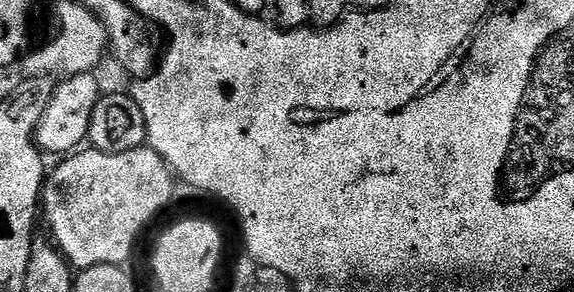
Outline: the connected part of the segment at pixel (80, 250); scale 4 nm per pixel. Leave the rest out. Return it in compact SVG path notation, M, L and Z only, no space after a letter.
M85 148L80 152L74 152L61 162L57 167L48 171L44 186L41 187L40 205L43 207L43 222L49 225L48 233L51 235L52 241L55 243L58 250L65 257L66 262L70 267L76 268L78 271L86 270L92 266L121 266L129 258L129 249L137 242L137 237L141 234L141 229L168 204L173 198L173 182L175 183L175 175L170 170L165 159L161 158L148 148L139 150L128 150L127 152L119 152L118 154L108 154L96 148Z

